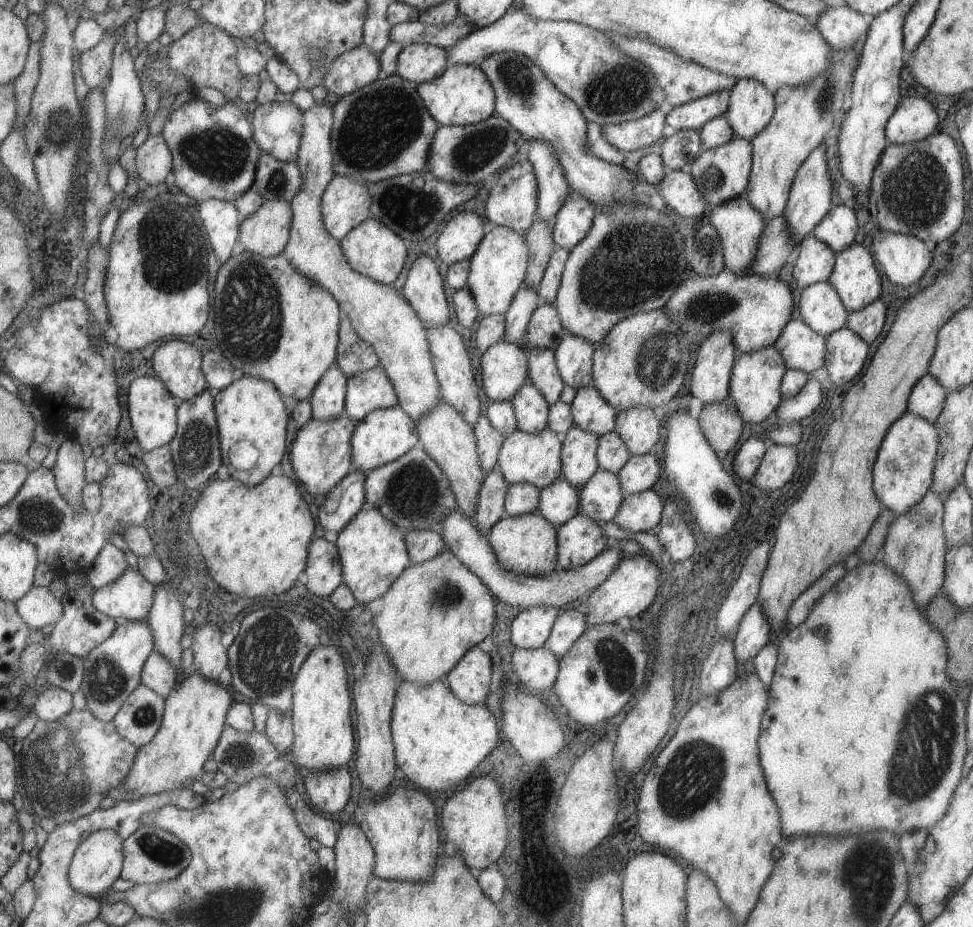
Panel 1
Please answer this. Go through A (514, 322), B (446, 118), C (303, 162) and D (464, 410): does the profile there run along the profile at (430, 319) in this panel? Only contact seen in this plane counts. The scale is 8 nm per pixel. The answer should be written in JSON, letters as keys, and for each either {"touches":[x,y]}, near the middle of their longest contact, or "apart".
{"A":"apart","B":"apart","C":{"touches":[413,309]},"D":{"touches":[436,326]}}

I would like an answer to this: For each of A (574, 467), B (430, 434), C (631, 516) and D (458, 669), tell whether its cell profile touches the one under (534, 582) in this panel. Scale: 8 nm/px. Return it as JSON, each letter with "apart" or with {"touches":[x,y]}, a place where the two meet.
{"A":"apart","B":{"touches":[464,514]},"C":"apart","D":"apart"}

